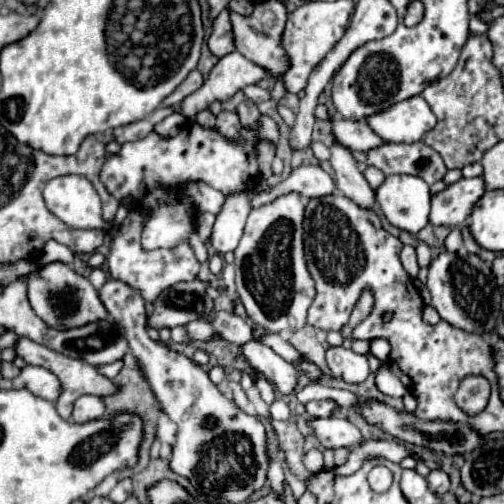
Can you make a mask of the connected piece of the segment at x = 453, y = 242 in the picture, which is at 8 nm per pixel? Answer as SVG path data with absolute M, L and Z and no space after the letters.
M453 228L453 230L451 230L451 234L449 234L447 240L445 240L445 248L447 248L449 252L457 252L457 250L461 248L461 228Z

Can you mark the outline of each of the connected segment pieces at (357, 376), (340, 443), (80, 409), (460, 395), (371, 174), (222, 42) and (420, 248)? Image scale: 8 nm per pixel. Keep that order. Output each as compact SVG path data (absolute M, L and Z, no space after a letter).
M343 346L327 348L327 366L333 372L335 378L341 378L351 384L359 384L369 376L369 364L367 358L361 354L355 354L353 350L347 350Z
M315 418L311 420L311 428L315 430L317 440L329 450L355 450L365 442L361 432L343 418Z
M81 396L75 402L75 410L73 410L73 420L77 424L85 424L97 418L103 418L107 414L105 410L105 402L101 402L99 396Z
M479 376L465 378L455 394L455 400L467 414L479 414L489 400L489 382Z
M369 166L369 168L363 172L363 176L365 176L365 180L369 182L369 186L371 186L373 190L377 190L377 186L381 186L381 182L385 182L385 174L381 174L381 170L377 170L377 168L373 168L373 166Z
M227 8L213 22L207 46L209 46L209 52L213 56L217 56L217 58L223 58L225 54L235 50L235 46L233 46L233 34L231 34L231 24L229 24L229 10Z
M419 242L419 244L415 246L415 250L417 250L419 266L421 266L421 268L427 268L429 262L431 262L431 248L429 248L425 242Z

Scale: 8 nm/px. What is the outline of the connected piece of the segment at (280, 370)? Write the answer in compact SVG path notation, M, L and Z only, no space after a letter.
M249 340L241 346L241 352L247 358L247 362L253 366L253 370L263 374L281 394L289 394L295 390L297 386L295 366L291 362L285 362L281 356L277 356L269 346L257 340Z

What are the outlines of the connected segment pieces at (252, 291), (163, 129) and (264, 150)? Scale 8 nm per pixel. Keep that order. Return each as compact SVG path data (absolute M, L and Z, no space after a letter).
M285 194L279 196L275 202L253 208L247 226L243 232L243 238L235 250L235 284L237 284L237 294L239 300L243 302L247 316L257 324L263 326L267 332L295 332L305 326L307 320L307 308L311 306L315 298L315 284L313 278L307 272L305 256L303 256L303 210L305 210L307 200L301 198L299 194Z
M171 114L171 116L167 116L165 120L161 120L153 130L155 130L157 134L161 134L163 138L171 138L171 136L177 136L177 134L179 134L179 126L181 126L185 120L187 120L187 118L181 116L181 114Z
M259 142L259 146L257 146L257 160L259 160L261 178L269 178L273 174L271 172L273 156L275 156L275 148L271 144L267 144L267 142Z

